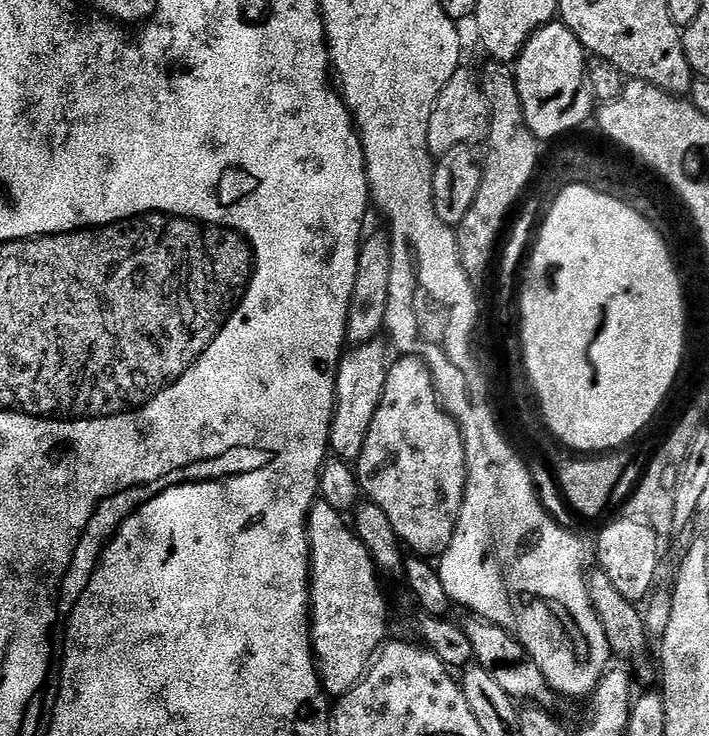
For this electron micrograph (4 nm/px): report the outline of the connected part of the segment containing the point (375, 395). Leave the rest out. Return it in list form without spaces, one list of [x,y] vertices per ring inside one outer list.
[[[377,338],[349,347],[341,356],[336,369],[336,409],[330,426],[330,452],[333,457],[354,462],[362,454],[362,446],[366,446],[366,434],[370,434],[370,422],[374,422],[374,414],[386,390],[390,367],[388,352],[389,345]]]

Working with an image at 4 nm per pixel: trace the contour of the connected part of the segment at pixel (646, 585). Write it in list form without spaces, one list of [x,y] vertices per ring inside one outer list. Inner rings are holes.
[[[623,518],[608,524],[600,532],[600,537],[594,544],[594,554],[600,558],[599,571],[610,577],[614,587],[622,598],[633,602],[640,602],[653,591],[652,583],[656,580],[656,571],[660,568],[661,537],[649,524],[643,524],[635,518]],[[645,595],[645,596],[644,596]],[[644,596],[644,597],[643,597]]]

